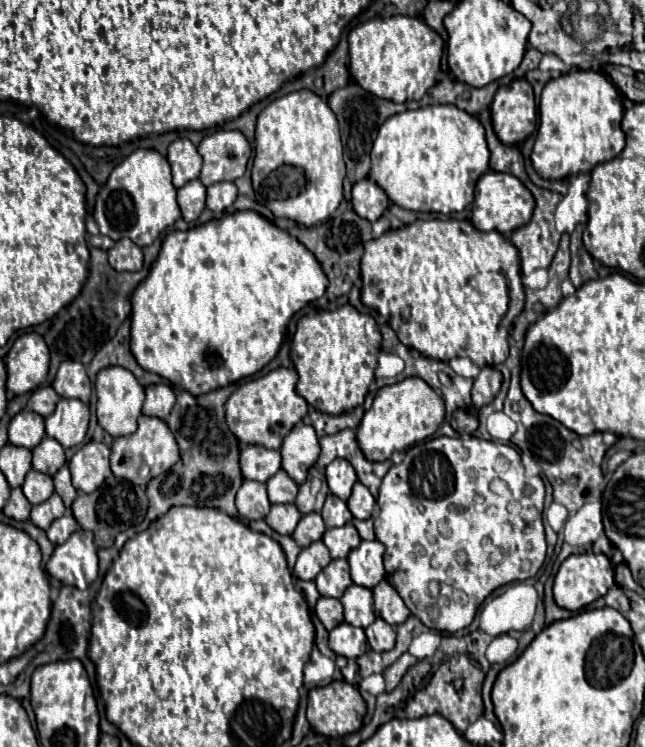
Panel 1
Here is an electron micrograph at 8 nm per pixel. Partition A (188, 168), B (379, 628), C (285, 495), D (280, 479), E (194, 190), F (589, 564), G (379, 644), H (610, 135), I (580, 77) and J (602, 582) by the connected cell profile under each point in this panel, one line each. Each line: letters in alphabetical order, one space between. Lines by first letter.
A
B G
C D
E
F J
H I

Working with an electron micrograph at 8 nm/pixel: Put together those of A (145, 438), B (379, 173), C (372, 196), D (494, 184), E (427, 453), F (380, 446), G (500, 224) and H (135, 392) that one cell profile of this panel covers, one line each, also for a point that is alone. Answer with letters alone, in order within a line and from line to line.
A
B
C
D G
E
F
H

